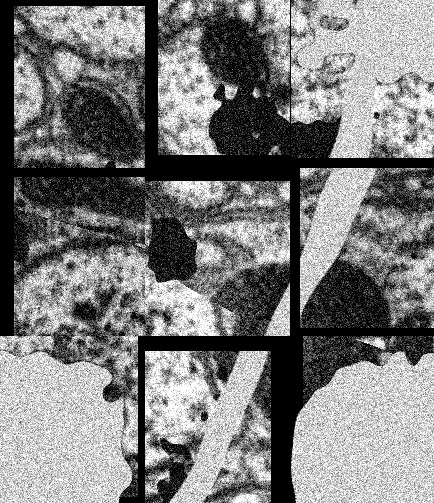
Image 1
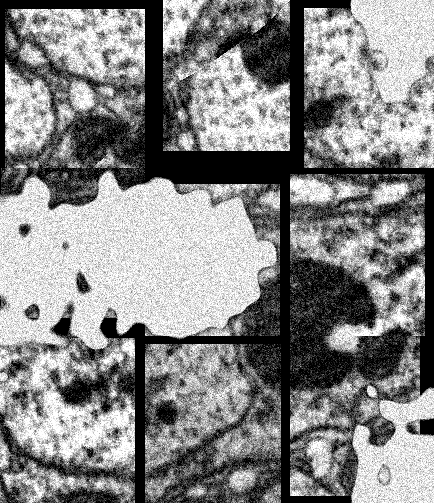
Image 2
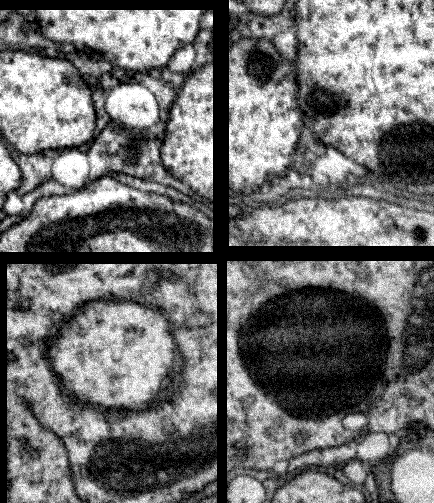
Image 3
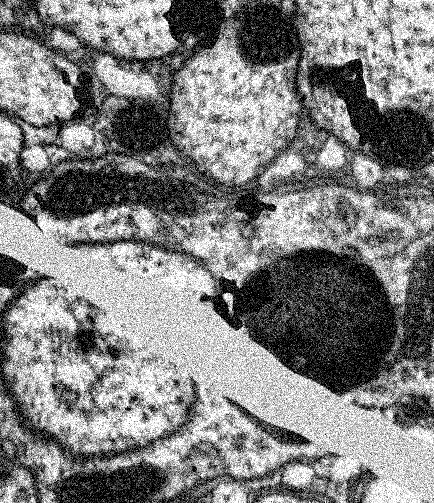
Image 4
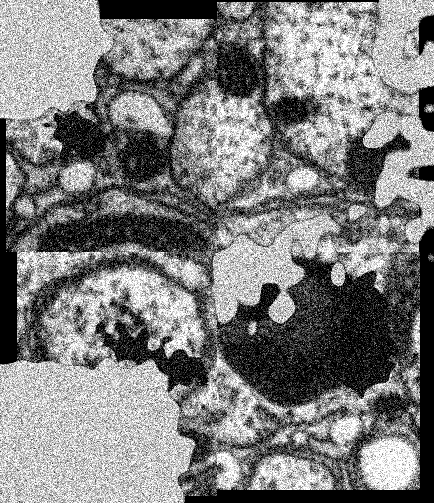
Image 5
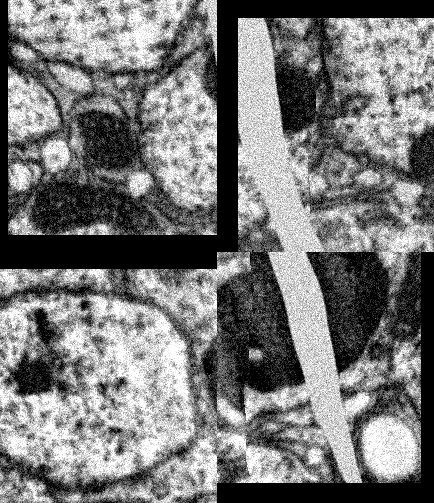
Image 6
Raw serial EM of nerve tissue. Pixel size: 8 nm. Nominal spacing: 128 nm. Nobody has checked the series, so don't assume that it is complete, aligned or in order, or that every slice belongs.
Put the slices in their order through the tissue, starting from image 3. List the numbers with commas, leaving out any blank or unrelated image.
3, 5, 4, 6, 1, 2

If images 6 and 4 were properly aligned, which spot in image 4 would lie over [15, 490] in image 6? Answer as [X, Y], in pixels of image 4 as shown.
[29, 473]

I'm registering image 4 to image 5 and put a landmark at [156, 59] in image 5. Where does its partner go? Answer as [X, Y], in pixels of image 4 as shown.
[154, 35]

